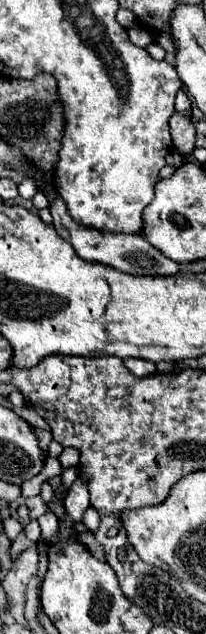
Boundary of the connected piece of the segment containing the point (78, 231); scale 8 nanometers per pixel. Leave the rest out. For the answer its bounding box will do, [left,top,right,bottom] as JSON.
[50,192,178,276]

